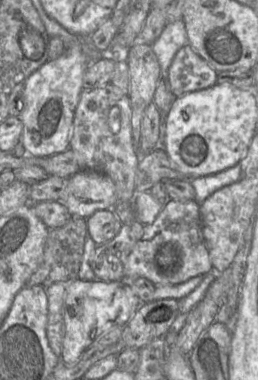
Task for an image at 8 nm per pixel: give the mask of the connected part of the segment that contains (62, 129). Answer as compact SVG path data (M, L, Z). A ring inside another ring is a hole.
M80 45L68 46L57 59L49 60L24 82L24 108L17 116L22 124L21 143L29 155L48 157L66 151L76 107L83 92L83 77L91 64Z

